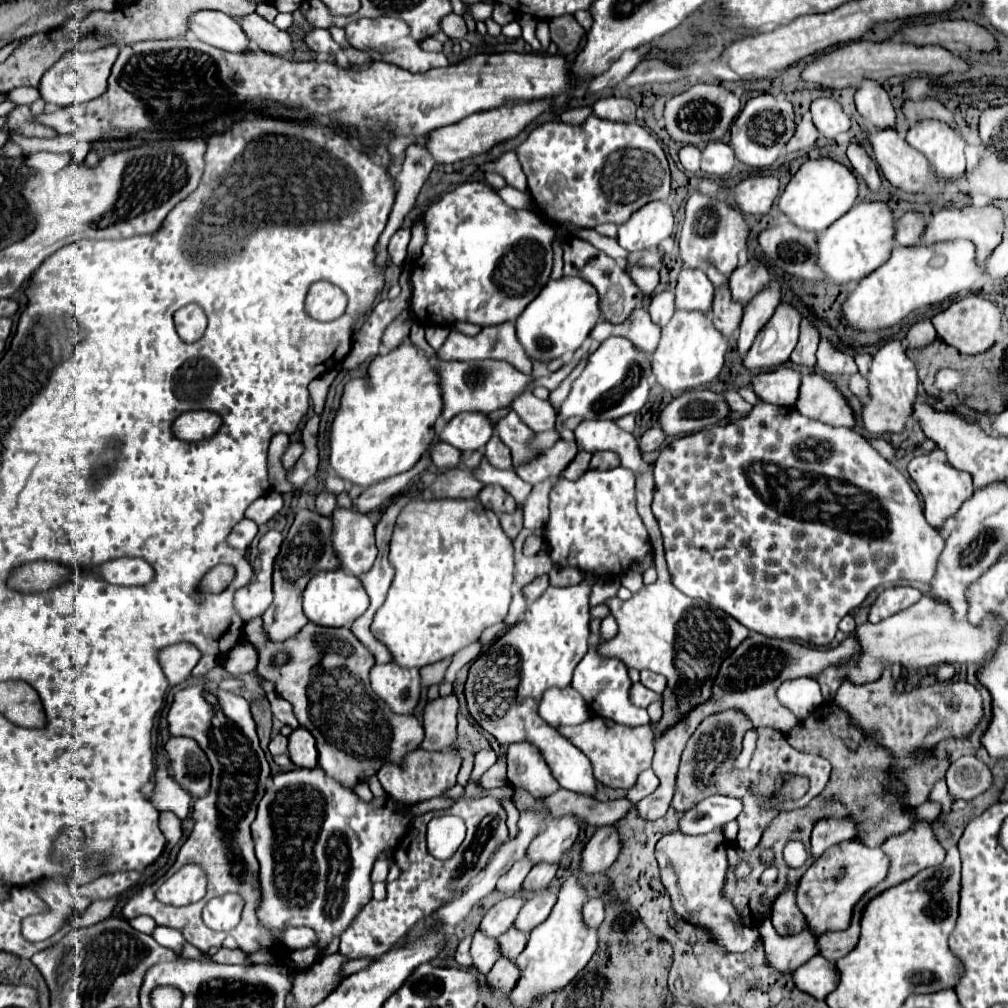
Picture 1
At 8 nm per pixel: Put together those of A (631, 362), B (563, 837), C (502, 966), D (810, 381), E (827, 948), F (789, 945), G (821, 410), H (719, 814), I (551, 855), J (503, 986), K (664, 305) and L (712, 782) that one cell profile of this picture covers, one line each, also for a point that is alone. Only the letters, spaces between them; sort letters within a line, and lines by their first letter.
A
B I
C J
D G
E
F
H
K
L

